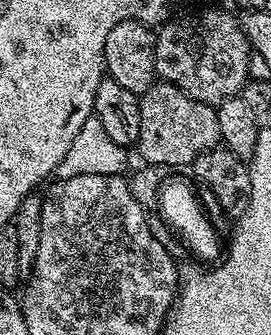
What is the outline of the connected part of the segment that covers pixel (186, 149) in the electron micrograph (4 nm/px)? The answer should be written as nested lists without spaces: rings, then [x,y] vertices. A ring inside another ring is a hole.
[[[163,80],[153,81],[152,87],[140,99],[140,141],[138,151],[147,165],[171,168],[191,167],[200,154],[205,154],[220,142],[216,107],[194,100],[185,90]]]

